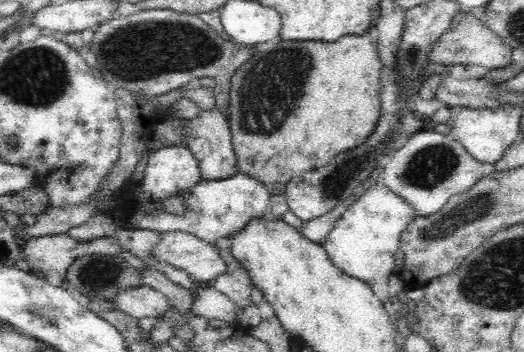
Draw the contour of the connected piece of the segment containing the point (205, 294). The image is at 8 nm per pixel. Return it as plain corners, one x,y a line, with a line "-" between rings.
203,284
194,295
192,313
209,319
219,319
221,325
238,322
237,307
227,296
220,294
211,284

